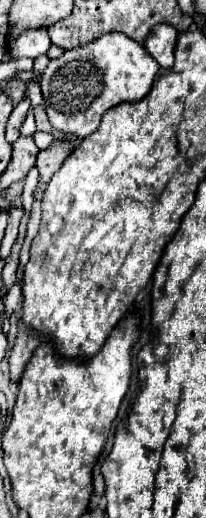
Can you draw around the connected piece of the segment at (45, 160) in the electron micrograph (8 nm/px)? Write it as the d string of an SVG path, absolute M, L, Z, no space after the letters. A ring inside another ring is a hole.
M70 136L66 140L54 140L50 144L50 148L46 150L40 150L38 152L38 160L36 160L36 168L40 172L40 178L38 178L38 186L34 190L34 208L32 208L32 220L30 220L30 228L36 224L36 220L40 218L40 198L42 198L42 192L48 184L48 180L52 178L52 174L60 168L60 164L66 160L66 156L74 150L76 146L76 138Z

